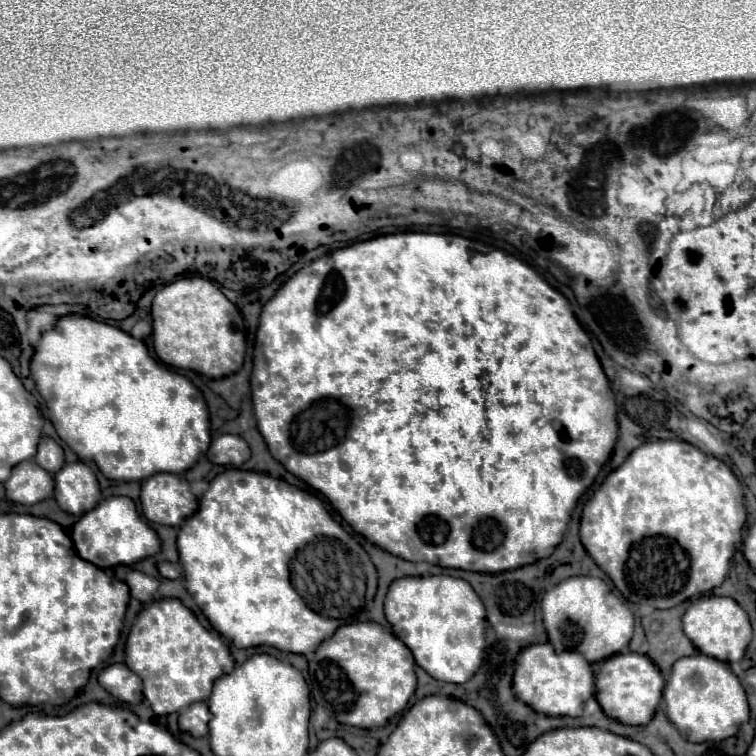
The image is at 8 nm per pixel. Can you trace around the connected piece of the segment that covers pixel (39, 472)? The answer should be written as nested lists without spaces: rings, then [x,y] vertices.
[[[27,459],[23,465],[15,467],[15,473],[5,483],[5,491],[13,503],[33,505],[53,495],[53,475],[33,459]]]

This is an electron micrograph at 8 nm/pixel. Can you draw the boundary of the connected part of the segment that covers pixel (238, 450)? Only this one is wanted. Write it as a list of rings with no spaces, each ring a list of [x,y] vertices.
[[[219,435],[211,441],[207,451],[207,459],[217,465],[241,467],[249,457],[249,445],[239,435]]]

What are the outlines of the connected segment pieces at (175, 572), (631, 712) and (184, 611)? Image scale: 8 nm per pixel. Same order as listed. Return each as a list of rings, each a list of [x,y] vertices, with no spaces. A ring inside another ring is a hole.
[[[159,563],[159,573],[165,579],[179,579],[181,577],[181,565],[179,563]]]
[[[617,653],[607,661],[601,661],[597,669],[597,695],[601,709],[607,717],[625,725],[647,725],[661,701],[663,677],[649,657],[639,653]]]
[[[159,599],[139,615],[125,645],[125,663],[143,679],[143,695],[157,715],[177,713],[195,701],[207,701],[211,685],[235,669],[221,635],[207,631],[179,599]]]

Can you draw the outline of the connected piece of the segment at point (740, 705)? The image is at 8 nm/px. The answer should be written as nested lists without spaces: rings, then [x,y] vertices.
[[[707,655],[677,659],[673,665],[673,673],[665,685],[663,699],[667,705],[669,721],[691,743],[733,737],[739,727],[749,721],[749,705],[743,685],[733,675],[727,663]]]

